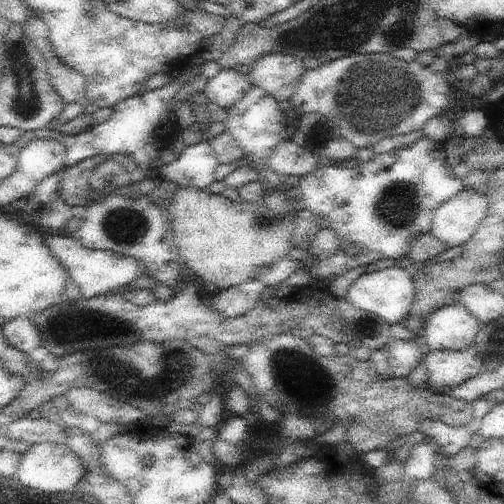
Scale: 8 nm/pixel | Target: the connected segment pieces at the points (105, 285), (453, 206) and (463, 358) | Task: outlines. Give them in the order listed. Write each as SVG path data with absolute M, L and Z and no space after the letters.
M44 234L42 238L46 246L49 246L50 252L64 265L71 280L76 282L81 296L85 299L114 291L140 278L142 274L147 274L135 258L102 249L89 249L73 235Z
M468 186L443 202L433 214L432 234L446 246L462 246L478 230L489 209L489 198Z
M474 346L463 351L431 350L423 363L428 371L428 384L435 393L448 393L483 370L483 362Z

